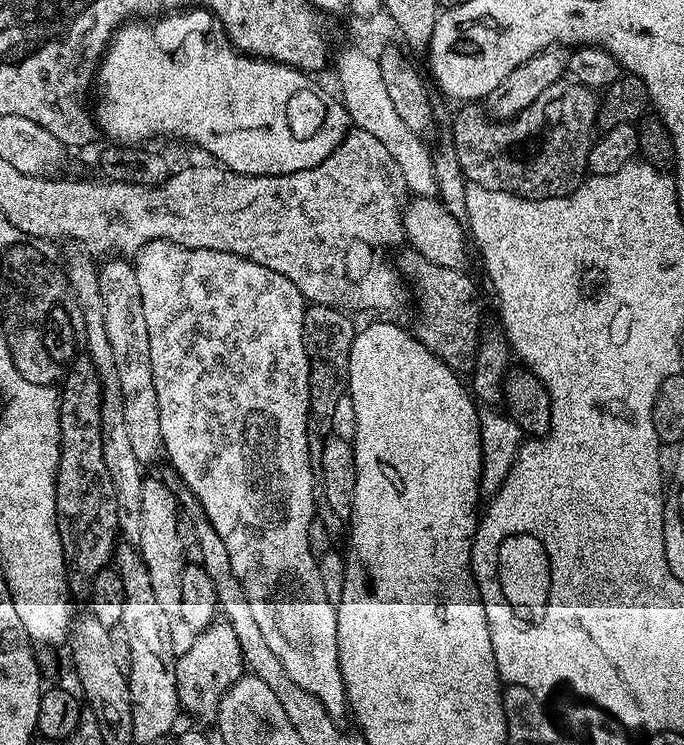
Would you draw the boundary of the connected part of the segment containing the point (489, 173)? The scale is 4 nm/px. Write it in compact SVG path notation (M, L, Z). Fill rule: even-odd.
M571 78L554 82L530 106L516 116L499 122L483 120L476 112L464 112L452 120L450 143L458 154L458 166L462 166L464 178L469 184L486 186L486 190L509 192L512 196L525 196L528 200L545 200L551 196L566 196L580 187L588 172L588 152L592 148L597 131L596 112L600 108L597 93L585 84Z

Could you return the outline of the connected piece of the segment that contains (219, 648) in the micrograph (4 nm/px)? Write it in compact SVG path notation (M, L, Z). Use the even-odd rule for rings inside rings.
M223 618L217 619L215 622L213 622L205 632L195 633L195 635L193 635L191 639L192 645L190 645L189 648L181 654L181 656L179 653L179 655L177 655L174 660L174 671L176 675L177 698L179 700L179 707L183 709L185 713L186 711L193 712L193 714L196 715L200 720L209 720L209 722L212 722L215 721L216 712L220 708L220 699L222 699L226 694L226 690L230 690L230 686L232 685L232 683L234 683L236 680L239 680L241 676L245 675L246 665L244 662L244 655L242 654L242 650L240 649L240 646L238 644L238 634L234 634L234 626L230 626L228 624L228 621Z

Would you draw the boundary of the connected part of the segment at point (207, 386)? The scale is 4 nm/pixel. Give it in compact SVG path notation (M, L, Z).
M149 240L144 248L135 253L134 267L138 274L138 290L142 290L142 314L146 314L146 330L150 338L150 366L154 370L154 390L158 390L160 443L163 451L166 453L166 456L172 459L169 460L171 467L176 469L177 474L184 479L185 486L198 498L198 502L202 506L202 510L207 514L209 522L212 523L214 530L222 538L222 542L226 544L226 554L230 554L230 566L234 570L236 577L239 578L240 584L244 587L244 592L248 596L248 601L254 613L254 619L258 621L258 630L262 630L262 638L266 638L266 646L270 646L270 650L274 650L274 658L278 658L278 662L282 662L282 666L286 666L286 674L290 674L290 678L294 678L294 682L298 682L298 686L302 686L302 690L306 690L311 696L318 698L318 702L322 702L322 706L326 706L326 710L332 717L340 718L343 712L345 715L349 711L349 706L348 695L344 689L342 670L338 662L336 604L328 599L326 590L322 586L318 560L312 556L309 543L307 542L309 527L314 519L314 460L313 457L312 460L308 457L308 416L310 417L310 409L308 406L308 355L306 354L304 339L302 338L302 318L306 307L304 296L298 290L298 286L294 286L294 282L290 282L290 278L286 278L266 266L258 266L258 262L235 256L229 252L202 250L201 248L183 248L181 244L172 244L169 240Z

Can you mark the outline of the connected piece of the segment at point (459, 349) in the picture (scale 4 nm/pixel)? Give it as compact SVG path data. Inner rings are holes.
M408 250L405 254L402 268L410 284L412 279L411 287L420 291L420 321L414 327L416 339L421 340L426 350L433 352L439 360L444 360L446 366L456 369L457 373L471 373L482 327L475 282L467 276L467 271L434 266L434 262L422 258L422 254L415 250Z

